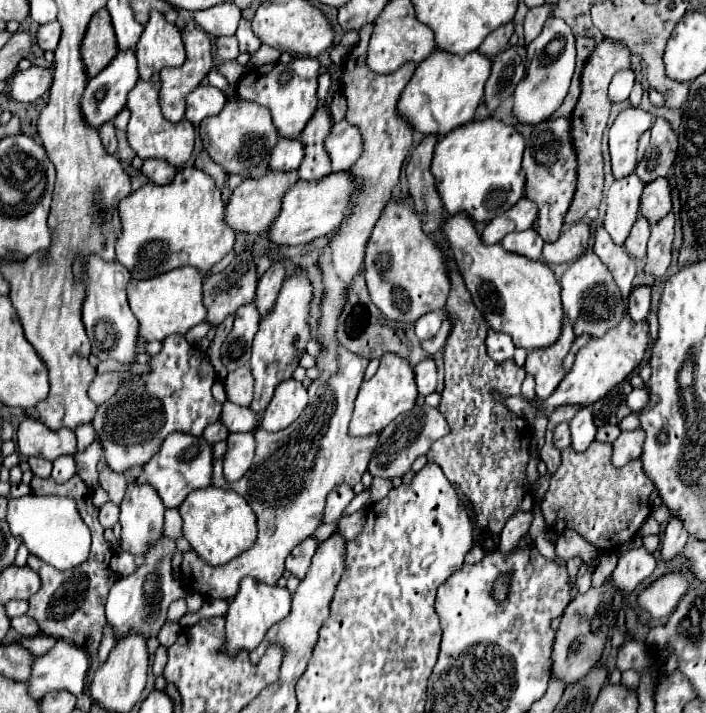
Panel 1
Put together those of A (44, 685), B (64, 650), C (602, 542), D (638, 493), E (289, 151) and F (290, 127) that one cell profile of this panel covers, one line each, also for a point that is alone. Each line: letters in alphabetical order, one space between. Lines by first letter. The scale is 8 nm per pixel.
A B
C D
E
F

